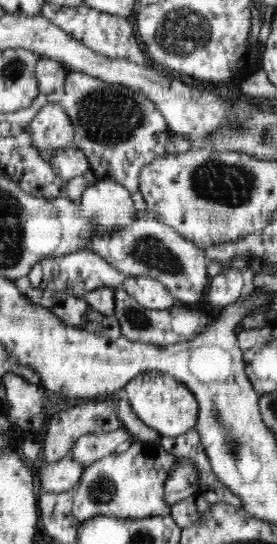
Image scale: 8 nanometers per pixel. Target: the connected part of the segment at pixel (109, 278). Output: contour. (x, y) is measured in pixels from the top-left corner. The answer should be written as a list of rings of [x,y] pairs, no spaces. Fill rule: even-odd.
[[[80,249],[77,252],[63,255],[60,257],[44,258],[40,262],[33,265],[32,270],[29,272],[32,287],[36,289],[43,289],[46,291],[49,289],[53,279],[60,279],[64,284],[68,283],[68,293],[74,295],[84,295],[97,288],[119,288],[121,284],[127,279],[124,274],[120,274],[120,271],[115,267],[109,265],[95,253],[86,249]],[[90,279],[90,285],[86,283]]]

